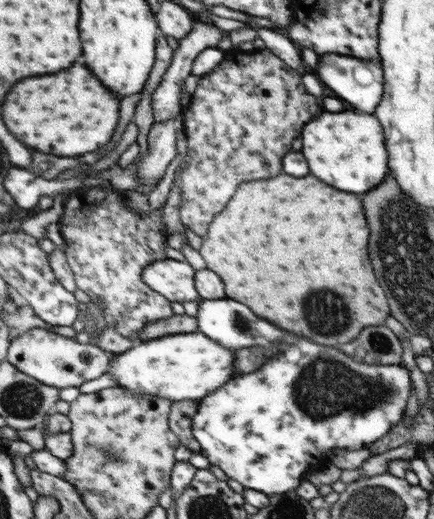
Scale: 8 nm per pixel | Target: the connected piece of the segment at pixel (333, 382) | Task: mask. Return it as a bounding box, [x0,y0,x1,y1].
[192,298,411,495]

